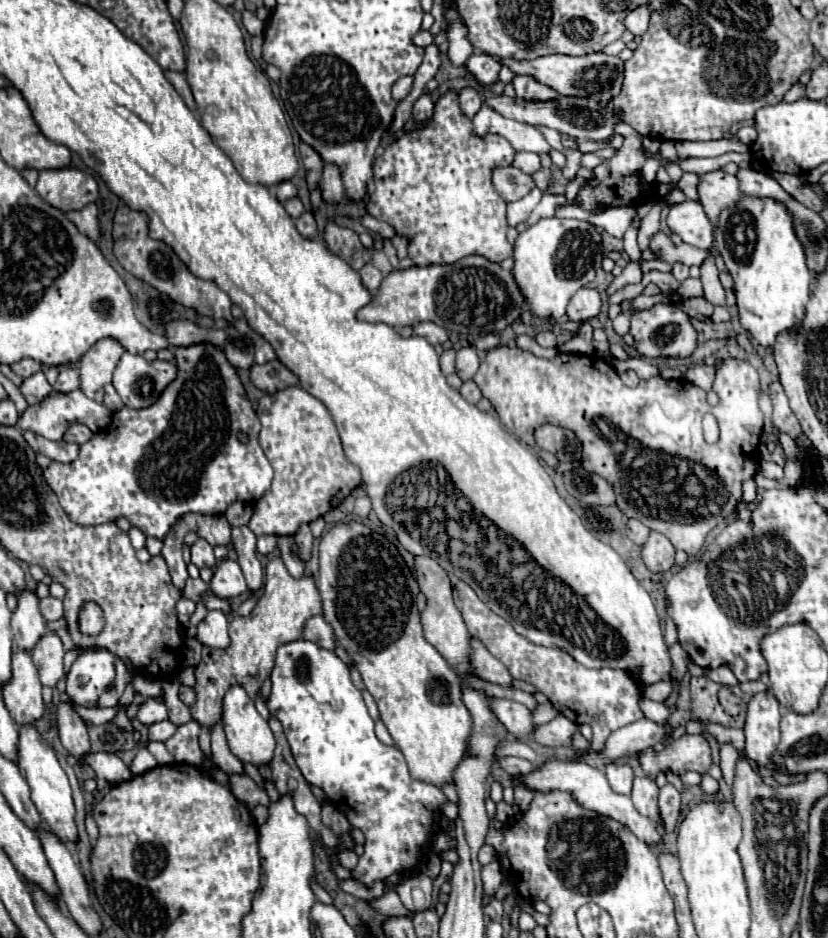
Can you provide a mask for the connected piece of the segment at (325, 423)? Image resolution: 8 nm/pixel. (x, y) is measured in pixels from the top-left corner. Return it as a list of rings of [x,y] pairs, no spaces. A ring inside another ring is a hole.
[[[292,386],[272,396],[266,394],[260,398],[256,412],[262,422],[260,446],[270,454],[274,480],[270,492],[254,504],[254,514],[248,526],[258,536],[292,536],[302,524],[308,524],[340,506],[342,500],[360,484],[360,470],[346,460],[334,420],[326,406],[304,388]]]

